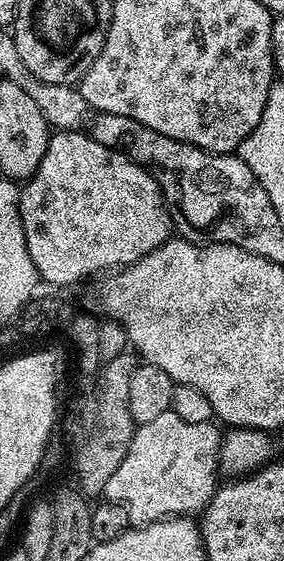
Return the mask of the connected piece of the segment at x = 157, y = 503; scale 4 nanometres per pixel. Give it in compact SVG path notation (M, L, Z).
M173 410L152 418L152 422L138 424L127 453L108 478L105 499L111 504L119 504L134 526L145 526L156 520L173 518L179 514L192 514L190 512L196 508L203 509L216 490L216 483L214 484L216 464L215 461L214 464L210 461L208 453L198 452L198 432L200 432L199 425L185 424Z

